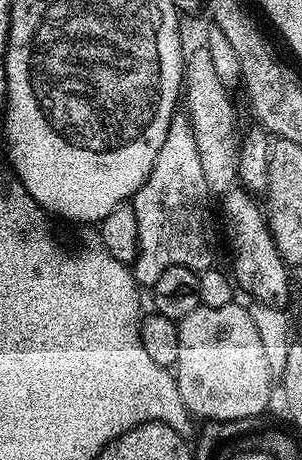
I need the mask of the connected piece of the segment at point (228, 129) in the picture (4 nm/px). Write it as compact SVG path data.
M197 46L192 53L188 53L185 61L185 74L183 77L183 96L189 99L187 115L193 125L195 143L199 150L200 165L203 166L203 175L206 178L207 186L218 194L224 194L234 187L237 180L237 150L239 147L239 131L237 124L233 121L233 104L229 101L230 89L219 82L219 74L215 74L215 65L211 62L211 54L204 46Z

